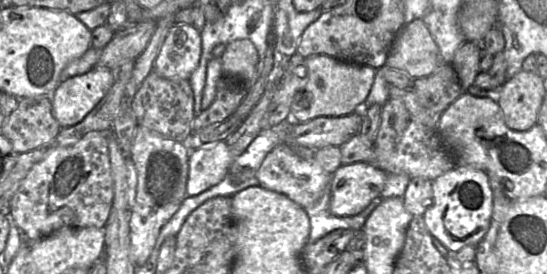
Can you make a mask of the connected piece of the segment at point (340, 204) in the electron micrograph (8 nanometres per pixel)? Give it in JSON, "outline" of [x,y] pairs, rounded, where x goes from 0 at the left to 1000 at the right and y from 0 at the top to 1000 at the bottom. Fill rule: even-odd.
{"outline":[[[653,591],[623,602],[605,639],[603,774],[622,792],[660,777],[682,730],[695,723],[707,639],[700,620],[675,595]]]}

